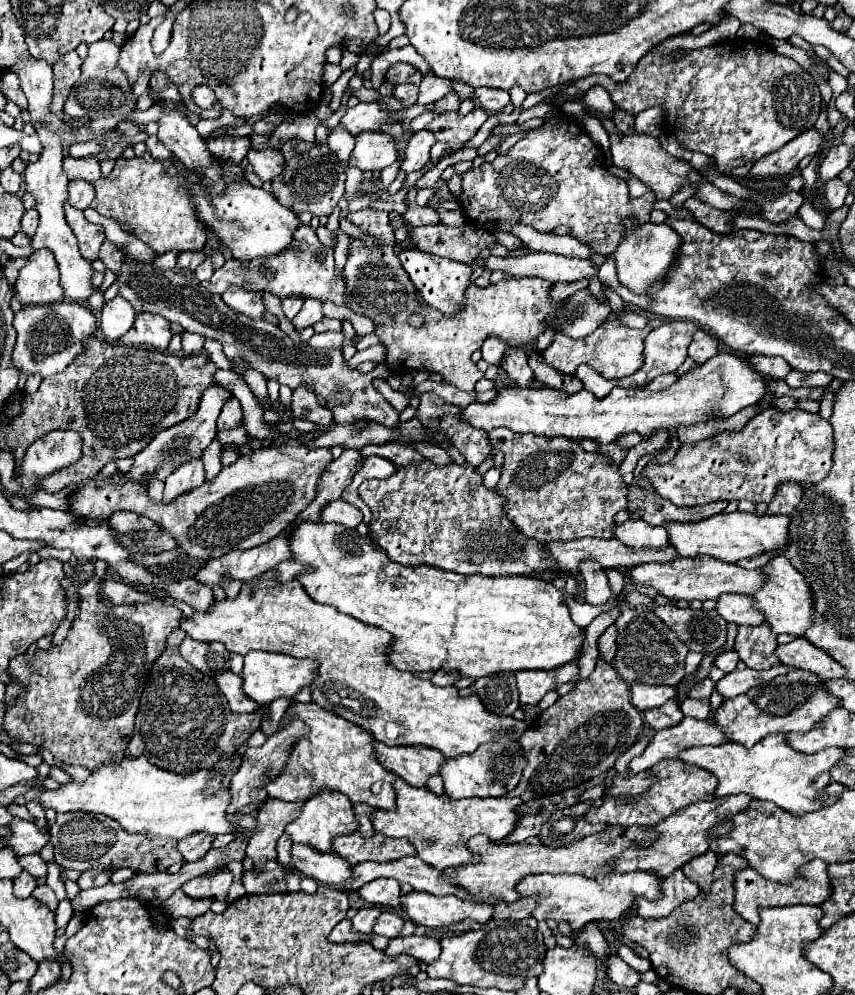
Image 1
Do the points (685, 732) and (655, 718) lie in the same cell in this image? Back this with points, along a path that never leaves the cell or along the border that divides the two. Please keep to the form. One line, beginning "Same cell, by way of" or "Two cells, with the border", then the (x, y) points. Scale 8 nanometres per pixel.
Two cells, with the border (656, 731), (664, 730), (666, 729), (666, 727), (675, 727), (676, 725), (679, 725), (685, 716)

